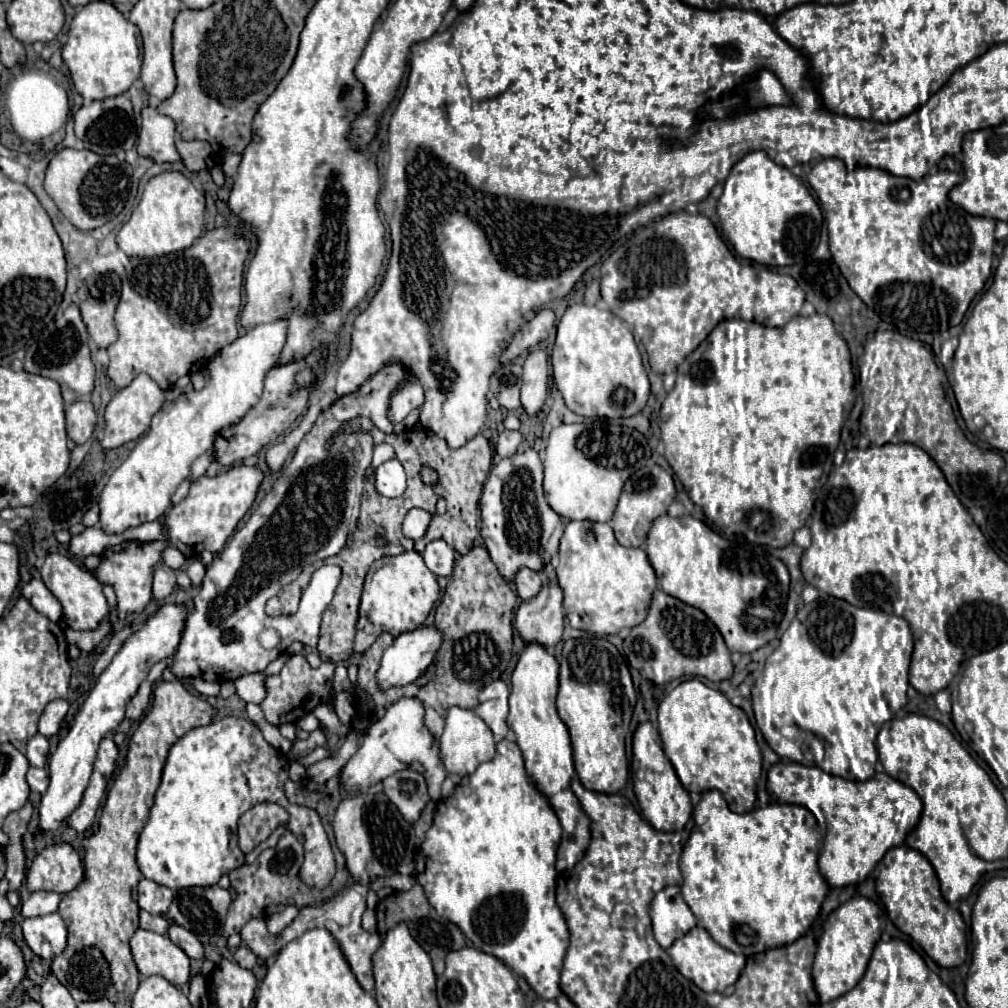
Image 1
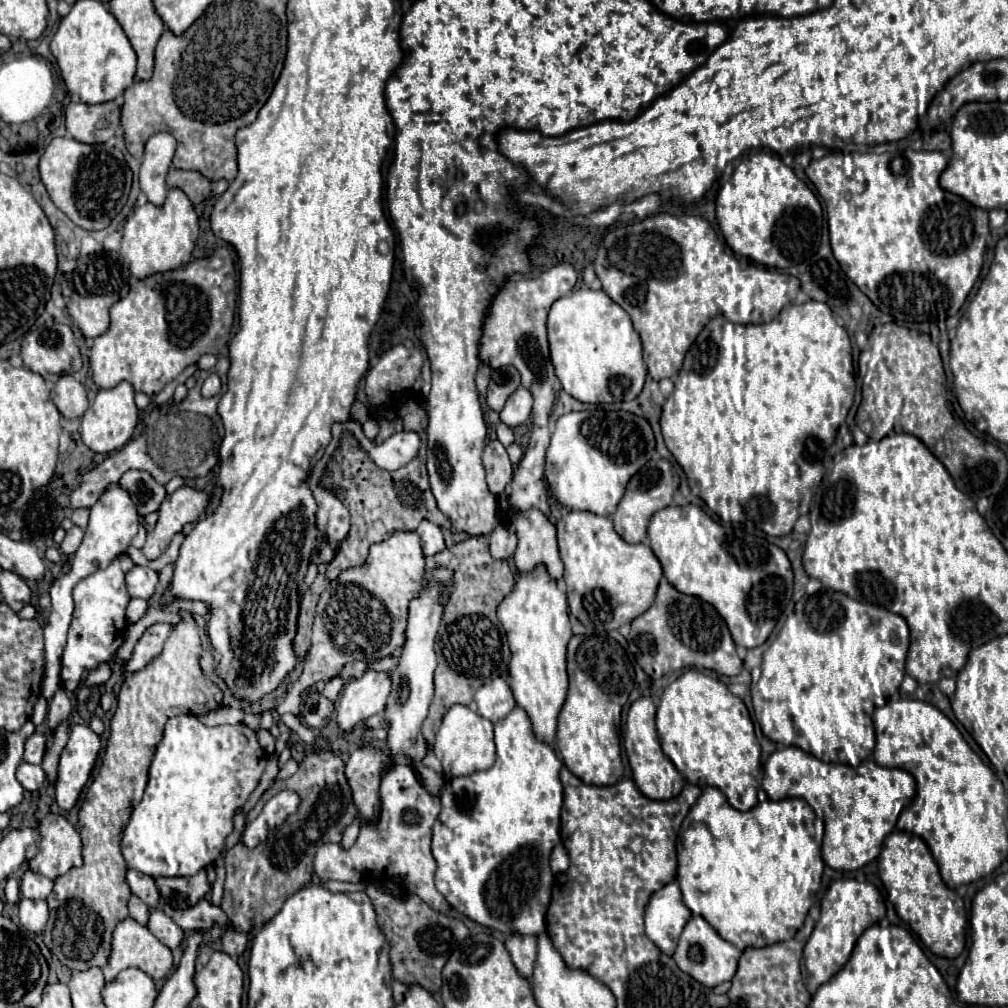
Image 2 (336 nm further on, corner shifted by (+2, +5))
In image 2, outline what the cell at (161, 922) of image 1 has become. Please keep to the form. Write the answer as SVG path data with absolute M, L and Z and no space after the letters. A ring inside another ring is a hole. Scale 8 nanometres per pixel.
M136 895L130 897L130 903L128 903L128 911L130 911L130 917L136 919L140 925L146 925L148 923L148 905L144 905Z

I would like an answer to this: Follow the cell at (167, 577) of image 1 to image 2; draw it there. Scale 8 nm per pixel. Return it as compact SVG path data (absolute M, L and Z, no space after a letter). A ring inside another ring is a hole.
M136 565L128 575L126 575L126 585L128 585L128 593L132 597L142 597L142 599L150 599L156 593L156 585L158 585L158 573L148 569L148 567L140 567Z

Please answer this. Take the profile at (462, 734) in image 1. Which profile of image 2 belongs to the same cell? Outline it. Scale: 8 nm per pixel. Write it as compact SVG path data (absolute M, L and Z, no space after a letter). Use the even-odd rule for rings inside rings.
M452 705L448 713L444 715L444 721L436 733L436 743L432 751L440 759L444 767L444 775L448 777L460 777L460 775L472 775L476 771L486 771L492 767L496 759L492 723L480 717L468 705Z

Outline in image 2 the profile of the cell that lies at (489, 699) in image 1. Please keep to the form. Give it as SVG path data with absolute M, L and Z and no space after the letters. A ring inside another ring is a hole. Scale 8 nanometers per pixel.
M500 677L494 679L492 683L480 687L474 695L474 703L476 703L478 715L482 715L484 719L488 719L492 723L504 719L516 705L508 683Z

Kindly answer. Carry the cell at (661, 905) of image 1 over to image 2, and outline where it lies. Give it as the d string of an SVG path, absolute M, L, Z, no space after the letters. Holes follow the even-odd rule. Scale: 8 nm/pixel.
M676 881L652 893L646 905L644 923L646 923L648 937L662 953L666 955L674 953L678 937L688 919L690 919L690 909L684 905Z

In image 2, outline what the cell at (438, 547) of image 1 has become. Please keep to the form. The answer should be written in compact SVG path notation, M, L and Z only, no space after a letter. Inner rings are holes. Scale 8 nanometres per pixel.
M422 521L420 527L416 529L420 541L422 541L422 549L424 549L424 555L426 557L432 557L440 551L446 549L446 543L444 543L444 533L438 525L430 523L430 521Z

